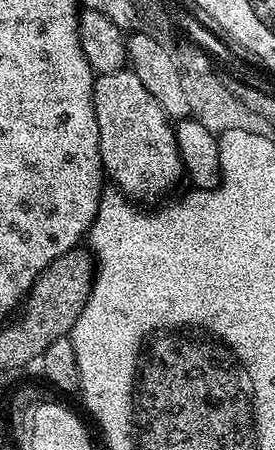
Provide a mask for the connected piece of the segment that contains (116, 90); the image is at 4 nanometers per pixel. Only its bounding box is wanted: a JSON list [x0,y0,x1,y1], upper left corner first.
[94,68,184,200]

